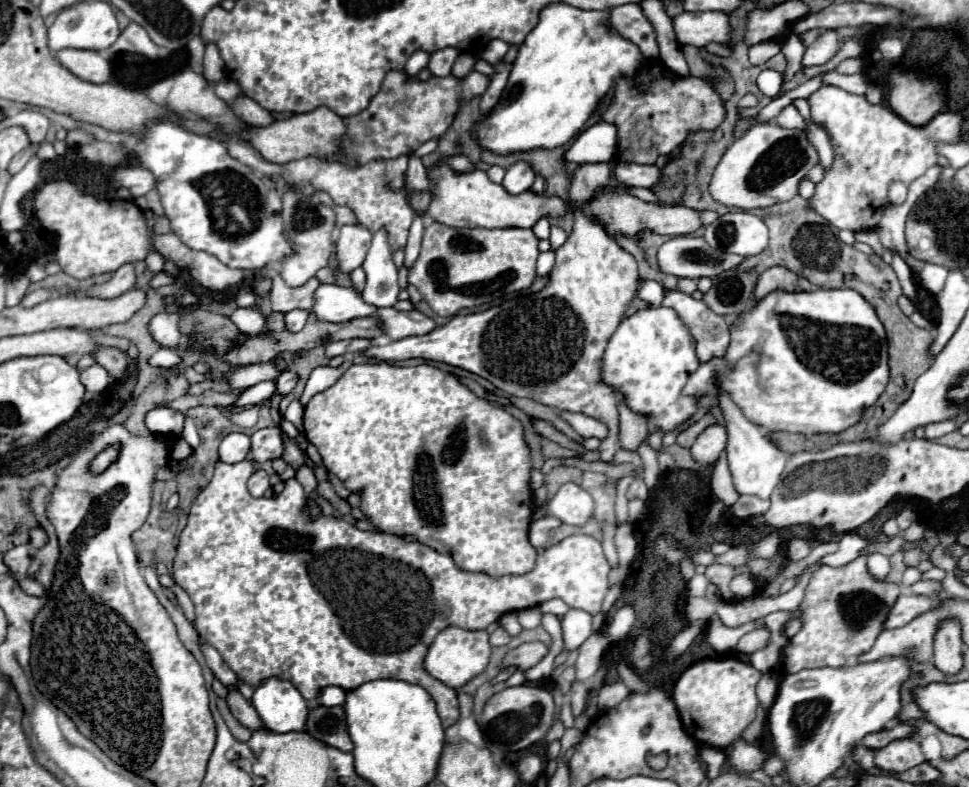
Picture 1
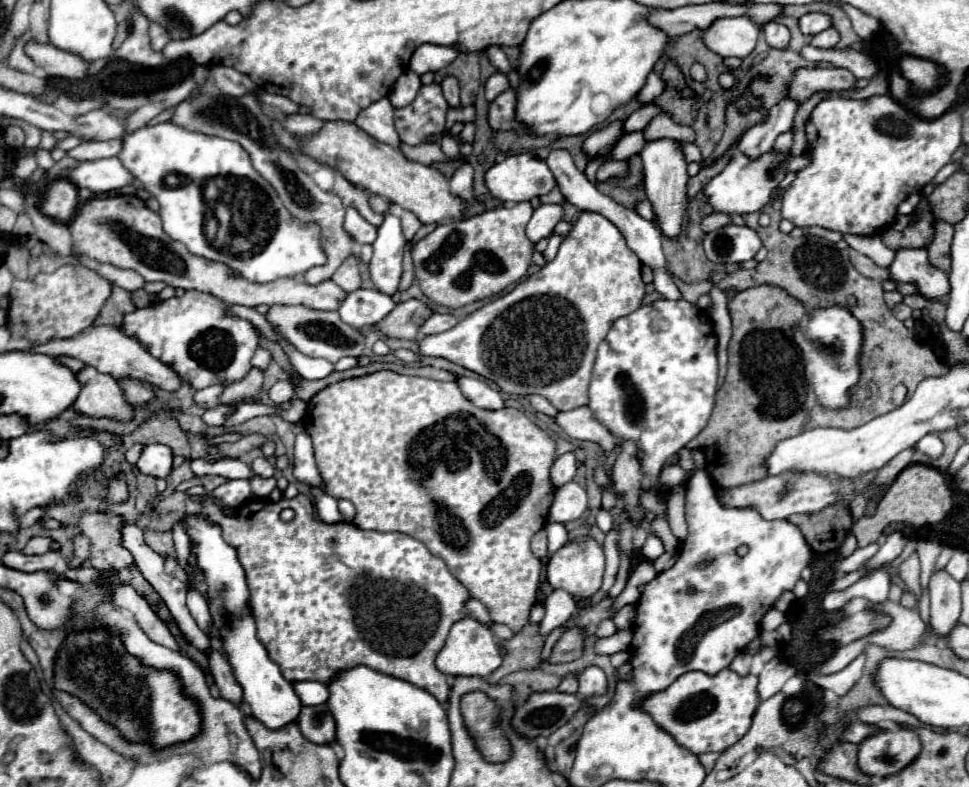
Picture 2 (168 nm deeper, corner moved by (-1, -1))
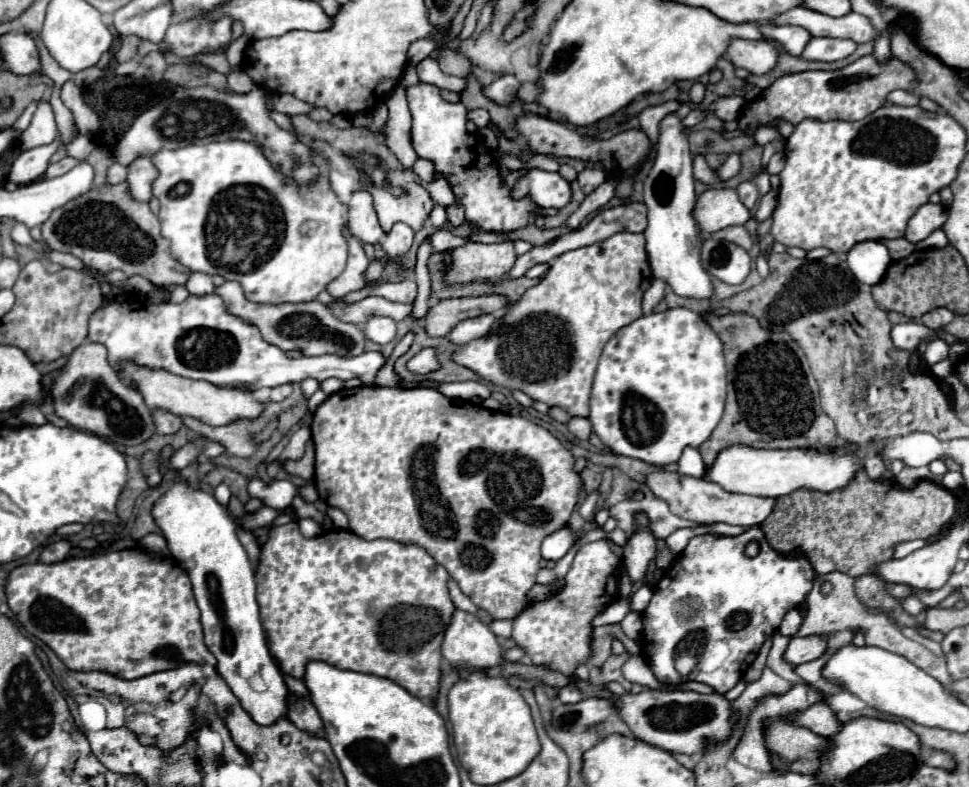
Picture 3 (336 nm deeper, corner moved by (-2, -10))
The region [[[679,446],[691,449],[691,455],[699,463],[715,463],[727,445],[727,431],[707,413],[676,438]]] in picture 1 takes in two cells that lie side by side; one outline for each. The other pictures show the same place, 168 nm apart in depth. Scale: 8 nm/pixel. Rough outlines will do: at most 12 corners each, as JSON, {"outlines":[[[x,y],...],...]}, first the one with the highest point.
{"outlines":[[[707,413],[677,436],[679,446],[691,449],[705,428],[716,424]],[[717,423],[705,428],[691,446],[699,463],[715,463],[727,445]]]}

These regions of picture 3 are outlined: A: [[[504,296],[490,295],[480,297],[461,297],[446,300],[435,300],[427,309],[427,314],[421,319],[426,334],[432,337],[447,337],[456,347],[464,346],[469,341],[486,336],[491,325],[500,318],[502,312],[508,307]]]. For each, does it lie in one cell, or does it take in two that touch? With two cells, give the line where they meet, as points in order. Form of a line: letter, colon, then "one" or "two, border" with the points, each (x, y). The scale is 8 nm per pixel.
A: two, border (501, 312), (484, 313), (475, 317), (461, 319), (446, 336)

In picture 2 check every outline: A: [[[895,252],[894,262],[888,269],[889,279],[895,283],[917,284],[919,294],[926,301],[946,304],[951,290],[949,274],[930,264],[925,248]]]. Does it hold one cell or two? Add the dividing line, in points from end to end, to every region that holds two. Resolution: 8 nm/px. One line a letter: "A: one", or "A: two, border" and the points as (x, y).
A: one

